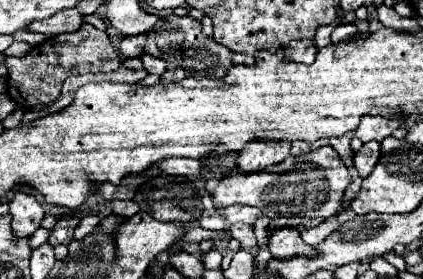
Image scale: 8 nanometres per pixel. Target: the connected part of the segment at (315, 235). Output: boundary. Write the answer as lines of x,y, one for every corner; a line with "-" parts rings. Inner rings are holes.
345,210
343,214
339,216
333,216
333,218
327,218
323,224
319,224
317,228
309,228
309,230
301,230
301,236
303,240
309,244
309,246
315,246
319,244
321,240
325,240
331,232
335,232
335,228
339,228
339,224
343,224
347,218
349,218
349,212
351,210

